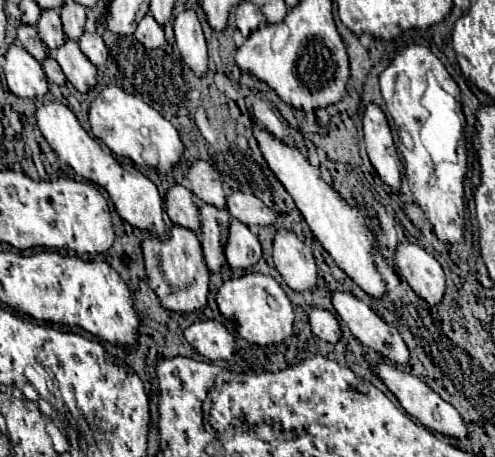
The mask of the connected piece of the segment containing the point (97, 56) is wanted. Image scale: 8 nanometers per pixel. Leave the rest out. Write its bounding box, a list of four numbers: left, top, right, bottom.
[78,33,108,67]

